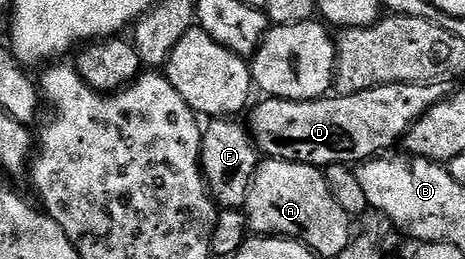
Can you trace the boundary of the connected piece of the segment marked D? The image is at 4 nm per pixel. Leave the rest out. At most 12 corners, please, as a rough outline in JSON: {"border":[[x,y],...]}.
{"border":[[443,83],[316,101],[269,97],[249,132],[267,159],[355,167],[394,150]]}

